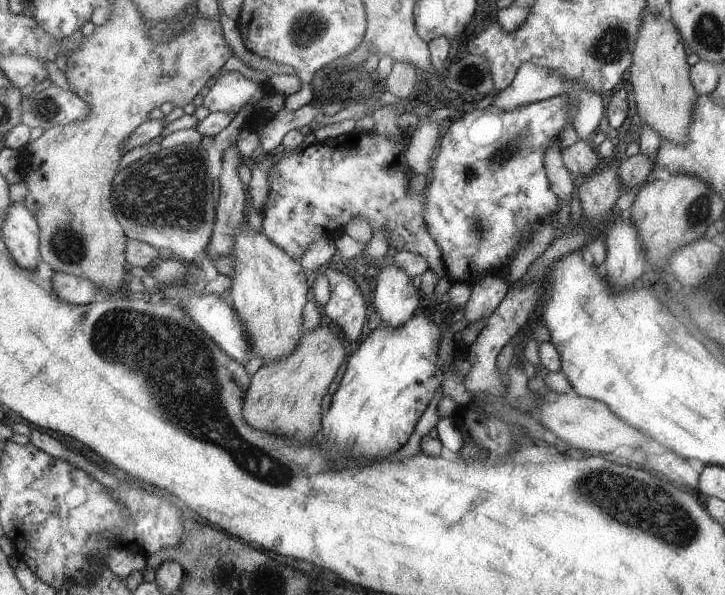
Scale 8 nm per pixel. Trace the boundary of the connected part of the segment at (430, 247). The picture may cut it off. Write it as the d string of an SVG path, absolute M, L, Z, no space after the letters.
M375 129L370 132L353 132L340 135L339 137L333 139L326 139L325 141L316 141L308 145L305 149L302 149L299 152L288 153L274 162L268 171L268 182L269 182L269 195L267 198L266 206L262 210L262 232L273 242L276 246L279 246L282 250L287 251L293 259L300 261L304 252L310 244L321 238L327 238L328 240L337 240L342 234L344 234L345 226L353 218L362 217L371 227L372 230L386 230L388 234L389 246L395 248L398 251L410 250L410 252L416 252L420 256L424 256L427 262L428 270L431 270L436 274L438 278L444 278L448 276L446 264L443 262L443 253L439 249L438 243L435 241L434 236L428 230L427 222L425 221L425 204L427 198L425 194L422 193L412 193L408 184L410 184L410 179L416 175L415 172L411 169L409 162L407 161L407 146L410 142L408 134L411 130L403 130L403 135L398 135L397 137L387 138L380 130Z

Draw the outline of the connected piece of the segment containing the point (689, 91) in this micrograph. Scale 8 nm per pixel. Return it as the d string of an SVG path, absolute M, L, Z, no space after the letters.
M648 8L645 9L643 24L633 51L628 84L632 86L636 112L640 116L638 124L656 131L661 140L686 145L699 93L694 83L690 82L691 78L688 78L687 48L684 48L683 37L673 25L668 25L669 22L662 14L650 13Z

